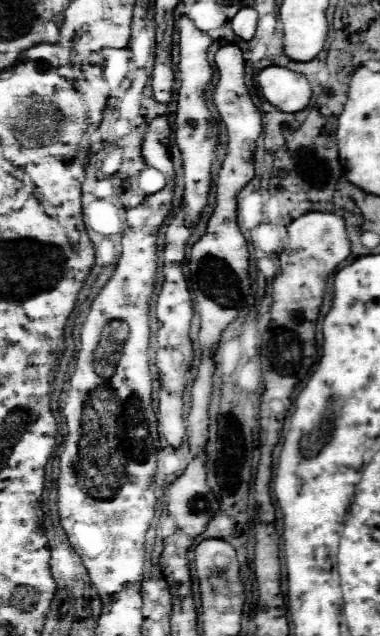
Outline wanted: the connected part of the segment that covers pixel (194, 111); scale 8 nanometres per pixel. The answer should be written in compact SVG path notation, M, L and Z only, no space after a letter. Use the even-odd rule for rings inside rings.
M181 16L179 20L179 36L181 36L179 40L181 88L179 88L179 100L177 100L177 120L213 120L207 108L207 102L203 98L203 90L213 78L213 68L207 62L207 48L213 44L213 38L207 32L201 32L187 16Z

